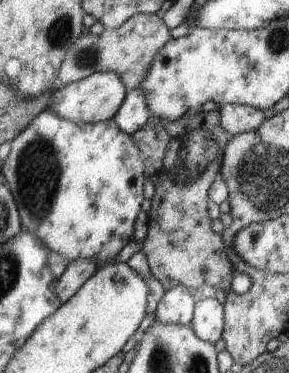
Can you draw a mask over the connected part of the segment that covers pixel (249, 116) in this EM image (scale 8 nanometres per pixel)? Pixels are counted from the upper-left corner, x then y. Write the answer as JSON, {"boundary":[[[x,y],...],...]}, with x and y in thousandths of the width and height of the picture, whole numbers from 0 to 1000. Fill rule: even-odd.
{"boundary":[[[796,279],[761,290],[765,332],[803,365],[875,351],[917,324],[917,303],[903,292],[875,292],[858,282]]]}

